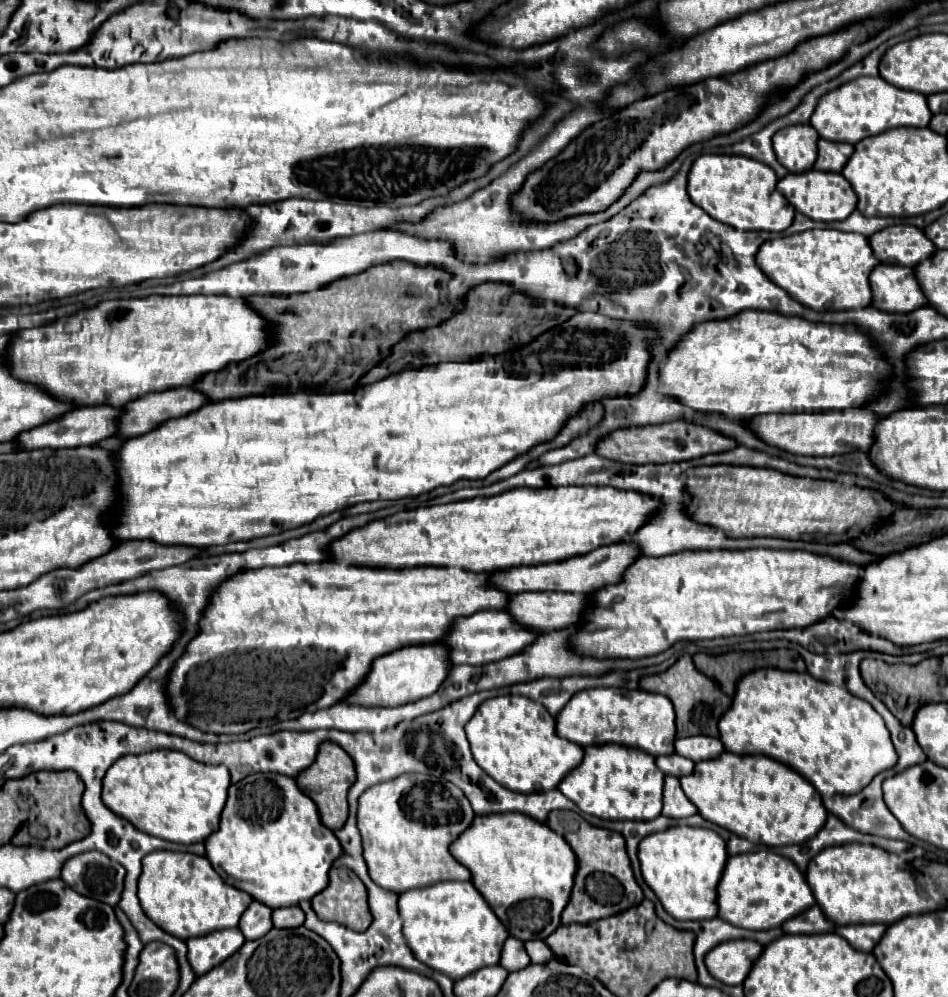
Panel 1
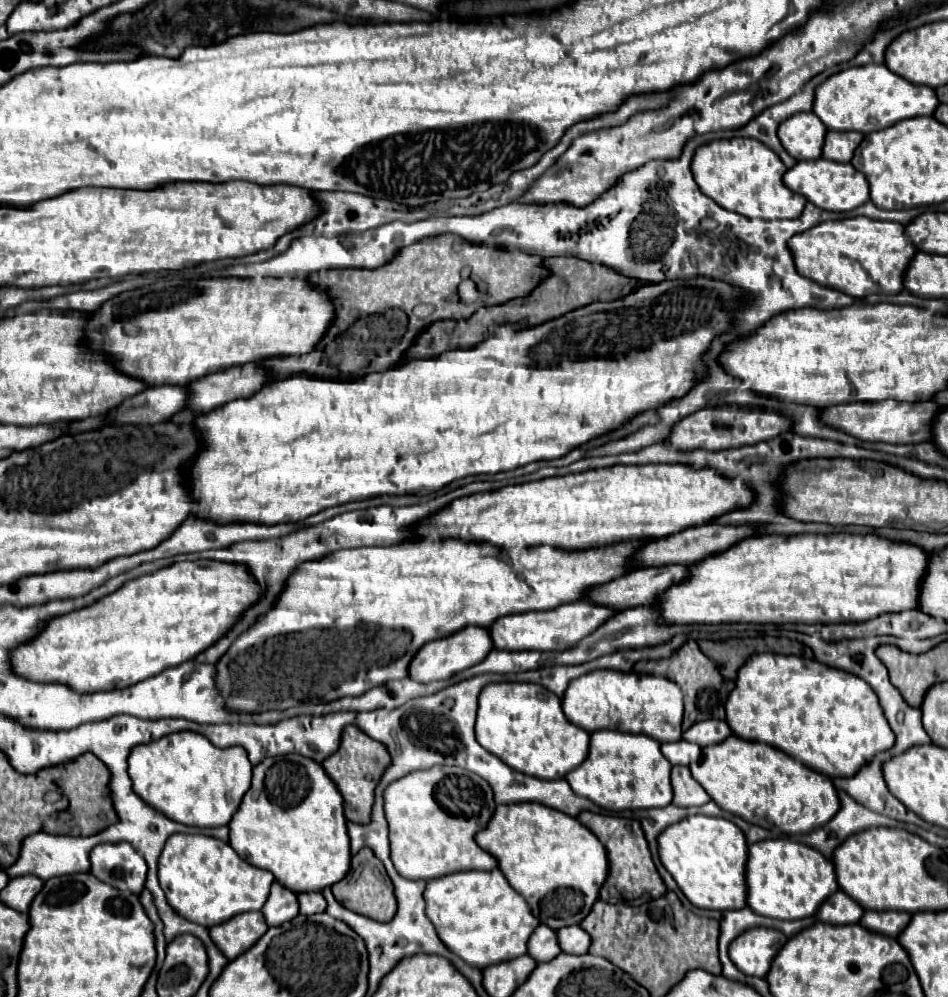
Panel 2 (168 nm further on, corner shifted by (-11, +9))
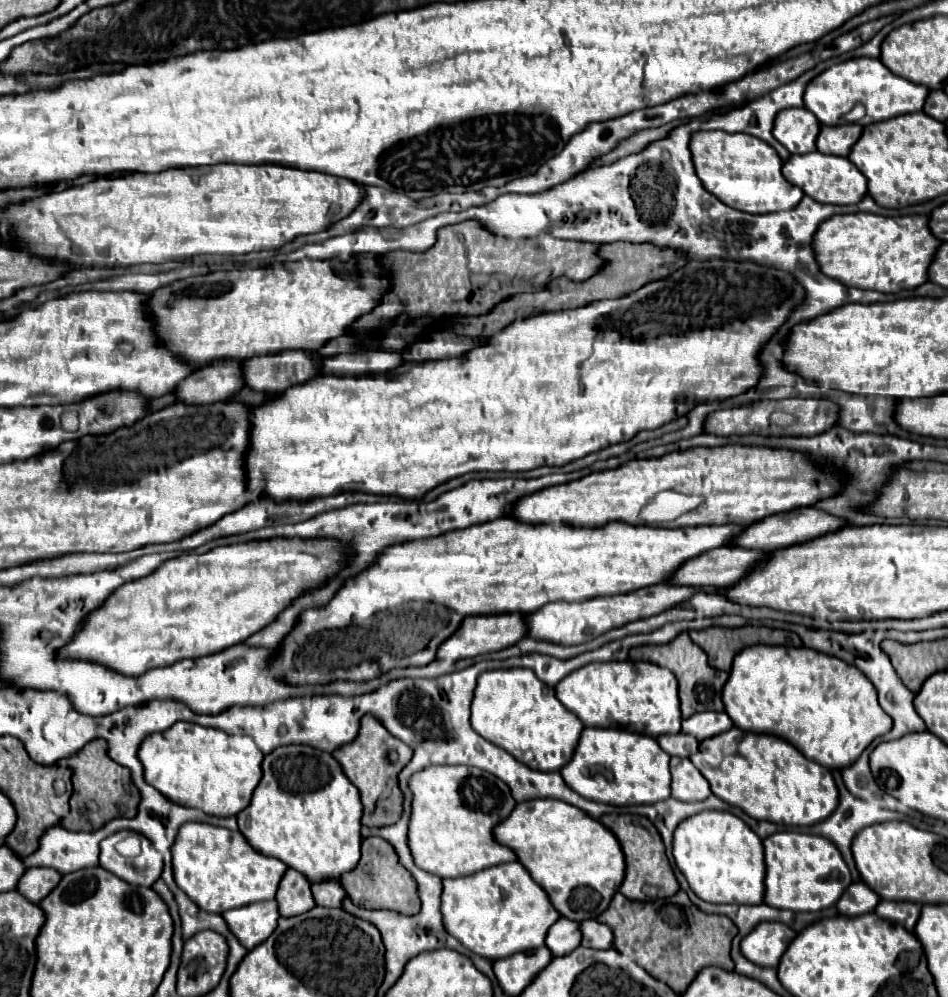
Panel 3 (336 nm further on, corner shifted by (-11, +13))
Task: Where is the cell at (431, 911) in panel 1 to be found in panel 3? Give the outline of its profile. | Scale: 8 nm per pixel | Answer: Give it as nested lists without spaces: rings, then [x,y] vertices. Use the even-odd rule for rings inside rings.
[[[519,862],[497,864],[459,878],[445,878],[441,914],[443,926],[451,936],[471,952],[489,960],[543,946],[549,926],[559,918],[545,890],[531,880]]]

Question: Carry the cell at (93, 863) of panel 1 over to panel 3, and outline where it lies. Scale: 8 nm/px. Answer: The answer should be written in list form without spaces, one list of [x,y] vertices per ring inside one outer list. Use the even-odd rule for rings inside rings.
[[[121,830],[101,842],[101,854],[99,854],[99,866],[107,868],[107,872],[119,876],[121,880],[135,884],[135,886],[151,886],[163,868],[163,860],[159,852],[155,852],[153,844],[141,836],[141,854],[135,858],[123,858],[115,850],[115,844],[127,838],[131,832]]]

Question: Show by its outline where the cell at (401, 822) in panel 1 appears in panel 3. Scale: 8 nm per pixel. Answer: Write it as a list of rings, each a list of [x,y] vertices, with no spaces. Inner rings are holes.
[[[427,766],[409,778],[409,790],[413,800],[411,800],[407,844],[415,866],[439,878],[457,878],[495,864],[515,860],[515,854],[509,848],[497,844],[493,838],[493,826],[505,820],[517,804],[507,784],[503,784],[497,776],[491,776],[489,772],[471,766]]]

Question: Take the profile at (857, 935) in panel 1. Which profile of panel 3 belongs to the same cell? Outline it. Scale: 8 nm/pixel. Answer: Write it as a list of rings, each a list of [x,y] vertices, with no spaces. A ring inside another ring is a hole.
[[[881,900],[875,908],[875,914],[891,924],[899,924],[903,928],[907,928],[907,932],[913,930],[913,926],[919,920],[919,912],[921,906],[913,904],[913,902],[889,902],[889,900]]]

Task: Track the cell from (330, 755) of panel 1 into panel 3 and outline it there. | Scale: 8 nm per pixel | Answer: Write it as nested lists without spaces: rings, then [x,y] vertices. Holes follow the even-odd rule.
[[[365,714],[361,718],[357,738],[353,742],[343,744],[341,748],[337,748],[333,752],[333,758],[341,764],[343,774],[349,778],[349,782],[353,786],[357,786],[357,790],[361,794],[361,804],[363,804],[363,820],[361,822],[365,826],[369,826],[369,828],[377,826],[379,828],[379,826],[395,824],[395,820],[399,820],[403,794],[397,788],[397,774],[411,760],[411,756],[413,756],[411,748],[407,748],[407,744],[403,744],[401,740],[393,738],[369,714]]]

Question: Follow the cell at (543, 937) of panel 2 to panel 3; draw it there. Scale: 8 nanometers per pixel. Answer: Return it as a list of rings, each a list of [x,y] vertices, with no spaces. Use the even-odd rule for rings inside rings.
[[[559,918],[547,932],[545,946],[553,956],[565,956],[579,946],[579,924],[567,918]]]

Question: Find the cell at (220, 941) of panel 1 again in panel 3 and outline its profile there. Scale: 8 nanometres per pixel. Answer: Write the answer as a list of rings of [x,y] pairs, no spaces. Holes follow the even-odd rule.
[[[271,900],[271,902],[249,904],[237,910],[227,910],[221,916],[227,922],[229,930],[237,936],[237,940],[247,950],[251,950],[271,936],[271,932],[277,926],[279,912],[277,902]]]

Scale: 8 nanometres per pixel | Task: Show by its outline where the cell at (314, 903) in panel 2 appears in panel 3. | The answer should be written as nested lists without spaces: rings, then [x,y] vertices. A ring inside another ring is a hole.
[[[327,880],[327,882],[319,882],[319,884],[311,884],[311,892],[313,892],[313,900],[317,906],[325,906],[325,908],[339,908],[341,900],[345,896],[343,886],[337,880]]]

